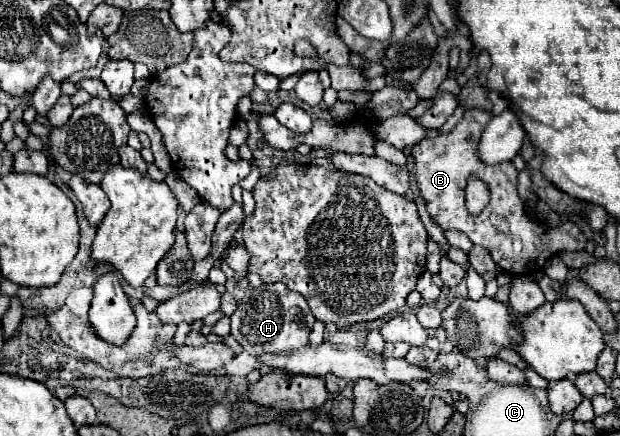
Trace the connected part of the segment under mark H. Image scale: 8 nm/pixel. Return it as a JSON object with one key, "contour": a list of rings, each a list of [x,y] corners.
{"contour":[[[263,284],[259,288],[249,288],[243,296],[243,302],[237,306],[231,316],[231,336],[251,354],[259,356],[261,352],[281,352],[285,348],[301,348],[309,344],[309,332],[315,318],[309,312],[305,298],[285,284]]]}

